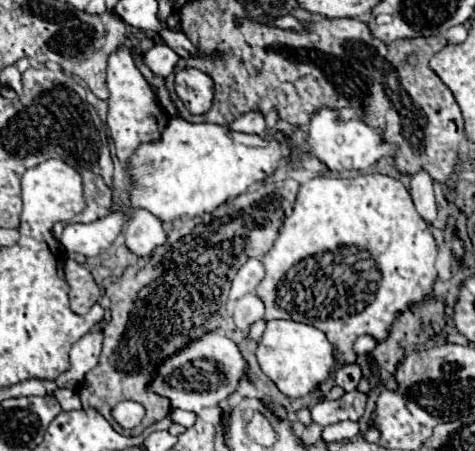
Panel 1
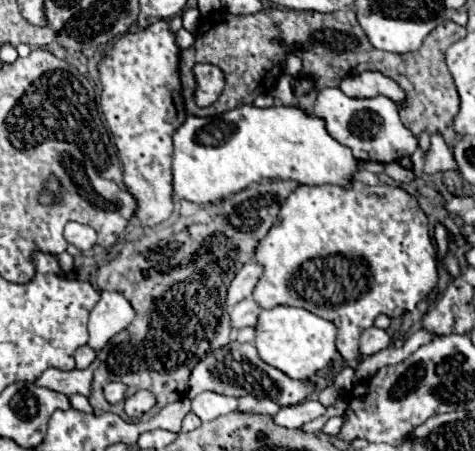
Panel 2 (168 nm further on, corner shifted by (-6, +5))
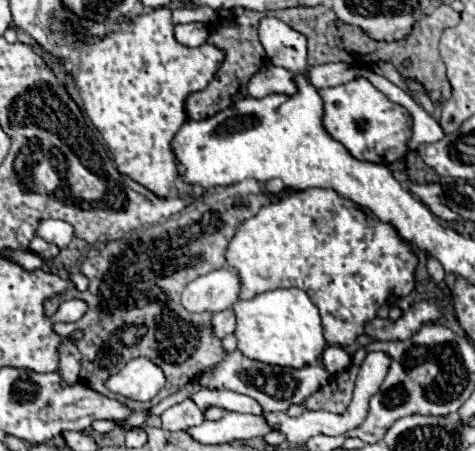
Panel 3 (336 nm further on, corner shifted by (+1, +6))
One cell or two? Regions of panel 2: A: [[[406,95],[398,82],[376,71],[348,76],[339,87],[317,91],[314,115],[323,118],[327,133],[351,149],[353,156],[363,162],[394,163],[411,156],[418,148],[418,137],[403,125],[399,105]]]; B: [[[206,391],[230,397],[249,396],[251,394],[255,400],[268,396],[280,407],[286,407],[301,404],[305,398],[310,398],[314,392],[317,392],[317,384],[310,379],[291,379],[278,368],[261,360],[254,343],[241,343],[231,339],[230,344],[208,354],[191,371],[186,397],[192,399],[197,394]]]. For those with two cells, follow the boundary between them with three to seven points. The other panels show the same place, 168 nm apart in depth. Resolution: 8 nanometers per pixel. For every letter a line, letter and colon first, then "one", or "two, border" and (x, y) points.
A: two, border (337, 87), (351, 97), (386, 95), (398, 105)
B: one

